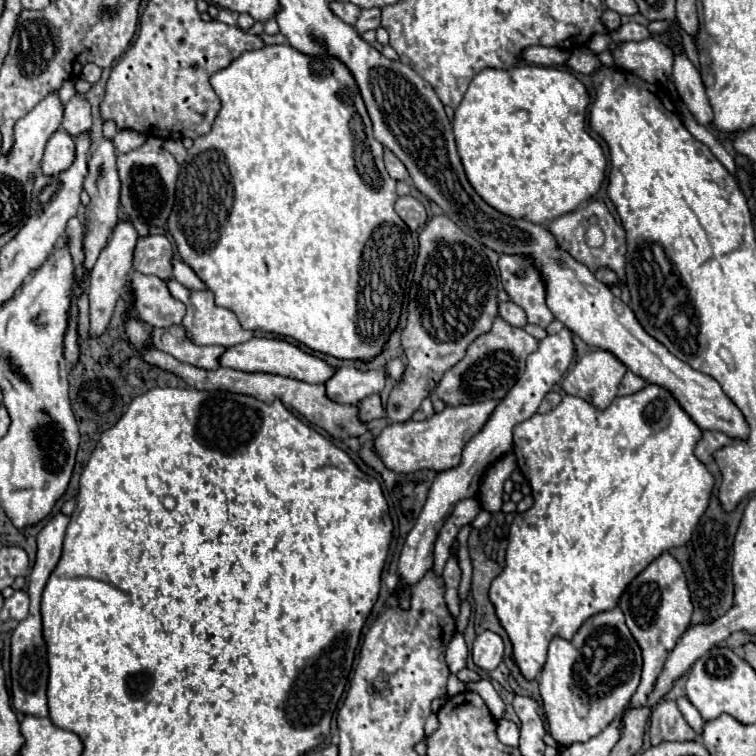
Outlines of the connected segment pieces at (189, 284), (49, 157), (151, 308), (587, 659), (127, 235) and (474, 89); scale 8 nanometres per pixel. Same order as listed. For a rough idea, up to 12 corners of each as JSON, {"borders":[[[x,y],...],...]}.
{"borders":[[[177,254],[173,276],[189,290],[207,290],[203,280]],[[59,128],[47,142],[41,170],[59,174],[75,160],[75,138]],[[135,272],[135,310],[153,328],[181,324],[183,304],[163,280]],[[619,608],[553,638],[549,734],[587,742],[627,708],[643,656]],[[121,220],[89,280],[89,336],[101,336],[133,272],[137,232]],[[481,70],[455,110],[465,174],[545,224],[607,158],[567,70]]]}

